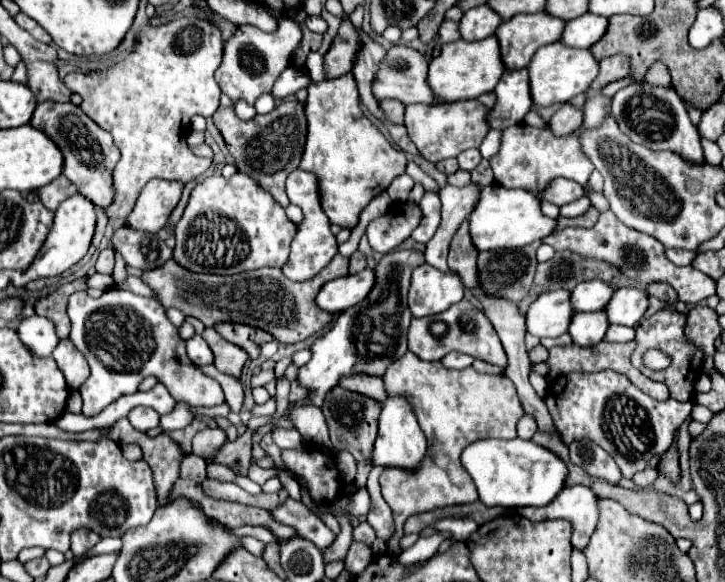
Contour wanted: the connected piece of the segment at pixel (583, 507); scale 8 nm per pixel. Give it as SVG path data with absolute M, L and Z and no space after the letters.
M573 485L565 487L565 493L553 501L553 505L547 505L545 509L517 509L519 515L527 517L529 521L547 521L547 519L569 519L573 521L573 547L583 551L597 529L599 521L599 497L593 493L593 489L585 485Z

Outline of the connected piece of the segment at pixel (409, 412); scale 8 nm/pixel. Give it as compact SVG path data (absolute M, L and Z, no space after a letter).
M401 395L389 397L383 403L383 409L379 415L379 435L375 441L373 463L387 465L387 467L401 467L401 469L417 469L417 465L421 463L421 457L425 453L427 453L427 441L425 441L425 435L417 423L413 407Z

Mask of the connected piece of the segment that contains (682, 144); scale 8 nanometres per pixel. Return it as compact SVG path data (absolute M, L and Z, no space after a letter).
M635 81L619 89L613 95L611 105L611 115L615 117L619 129L633 141L649 145L649 149L669 149L673 153L679 153L681 157L689 157L689 161L703 161L699 131L689 119L687 105L673 87L659 87L647 81Z

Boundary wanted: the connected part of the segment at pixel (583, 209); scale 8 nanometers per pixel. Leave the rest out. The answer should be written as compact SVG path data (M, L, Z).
M581 197L573 203L567 203L567 217L581 217L591 209L591 201L587 197Z

